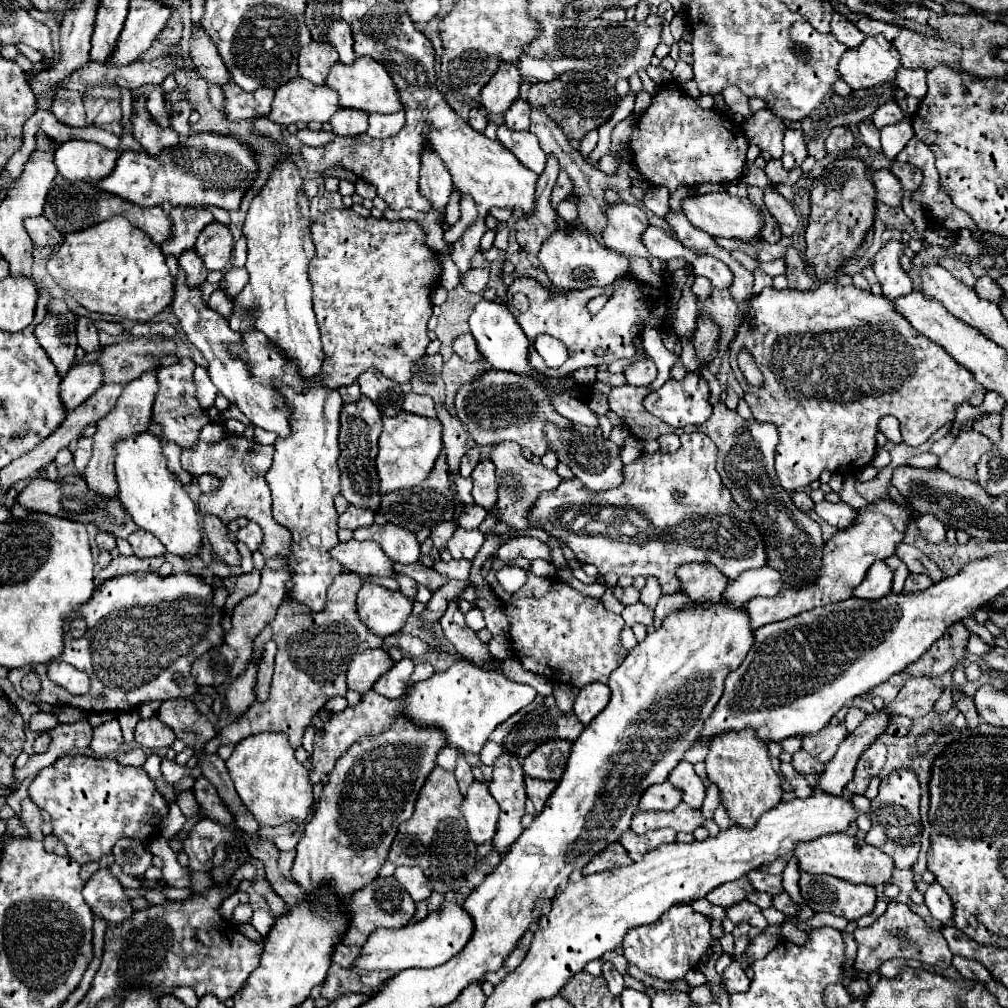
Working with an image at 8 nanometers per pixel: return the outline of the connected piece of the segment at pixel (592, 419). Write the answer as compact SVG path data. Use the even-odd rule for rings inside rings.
M561 394L561 396L553 396L553 406L561 416L569 418L573 424L583 424L587 428L599 428L599 418L581 400Z

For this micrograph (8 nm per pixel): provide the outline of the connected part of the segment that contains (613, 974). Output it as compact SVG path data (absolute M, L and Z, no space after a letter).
M603 964L603 978L607 980L607 988L613 996L619 996L623 990L623 976L611 966L611 964Z

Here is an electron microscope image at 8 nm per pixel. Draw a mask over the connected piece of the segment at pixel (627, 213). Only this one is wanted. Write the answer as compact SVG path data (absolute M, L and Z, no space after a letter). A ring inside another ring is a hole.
M613 204L607 208L607 228L603 234L603 242L609 250L629 258L645 258L649 260L653 272L665 272L665 262L659 258L653 258L645 244L641 242L641 236L649 228L647 212L641 206L631 204Z

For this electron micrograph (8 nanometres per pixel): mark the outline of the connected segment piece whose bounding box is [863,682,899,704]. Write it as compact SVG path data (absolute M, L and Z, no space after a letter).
M885 682L885 684L877 686L875 690L871 690L869 694L865 694L863 698L871 700L873 696L879 696L879 698L883 698L883 700L885 700L885 702L889 704L889 702L893 702L893 696L897 696L897 692L899 692L899 686L895 686L895 684L889 684L889 682Z

